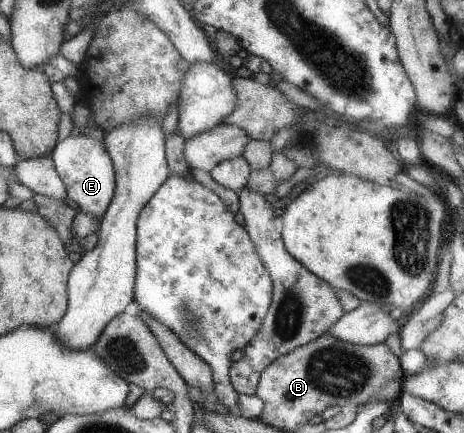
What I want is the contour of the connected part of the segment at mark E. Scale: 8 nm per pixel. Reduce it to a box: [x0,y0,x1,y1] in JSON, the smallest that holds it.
[52,134,116,219]

